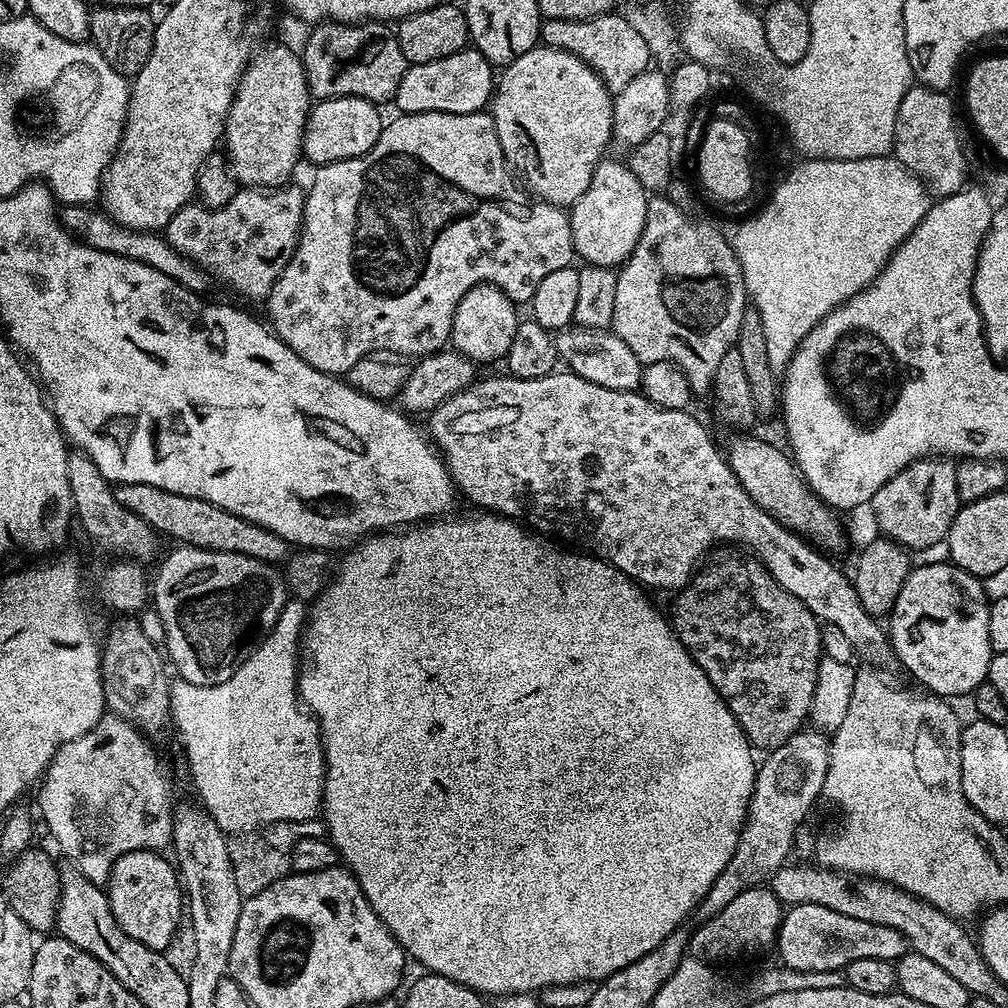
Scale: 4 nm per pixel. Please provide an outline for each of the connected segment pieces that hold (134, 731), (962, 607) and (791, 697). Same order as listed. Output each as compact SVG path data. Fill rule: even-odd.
M106 714L94 726L94 730L90 730L86 734L82 734L82 738L74 738L74 742L66 742L54 754L54 758L48 764L48 770L42 777L40 788L40 808L38 804L38 812L44 815L44 820L48 823L48 828L52 831L52 836L56 839L56 844L69 856L71 867L80 869L85 876L93 878L103 877L114 866L114 862L118 858L122 858L122 854L130 854L134 850L164 850L172 843L172 814L174 811L174 803L172 804L172 780L166 773L160 769L160 760L156 757L156 752L151 748L149 737L140 729L135 728L128 720L124 720L120 716Z
M951 562L943 563L913 567L906 582L902 582L902 590L898 590L886 631L896 651L899 667L904 667L918 683L925 684L929 693L941 698L967 697L976 691L979 684L987 681L988 667L994 655L990 646L990 596L984 593L980 585L983 583L977 577Z
M712 564L697 571L696 575L692 577L692 581L686 587L679 589L673 596L676 597L672 600L672 612L670 611L672 631L676 633L676 637L682 642L682 646L686 646L686 650L692 655L694 662L698 662L698 666L706 674L706 678L710 678L710 682L718 690L718 694L726 702L726 706L734 714L734 718L742 726L742 730L748 736L753 749L771 750L778 748L786 743L792 735L803 729L812 710L814 686L818 682L818 666L822 659L820 651L822 624L821 621L816 619L816 615L798 598L794 598L794 594L782 590L782 586L778 586L778 582L774 582L774 578L763 564L758 568L743 568L742 565L739 568L717 568Z

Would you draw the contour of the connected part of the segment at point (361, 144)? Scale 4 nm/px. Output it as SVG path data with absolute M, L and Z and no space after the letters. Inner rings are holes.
M353 96L313 103L308 113L308 125L304 131L303 159L309 160L312 166L319 166L366 155L380 137L382 127L380 111L381 109L371 100Z

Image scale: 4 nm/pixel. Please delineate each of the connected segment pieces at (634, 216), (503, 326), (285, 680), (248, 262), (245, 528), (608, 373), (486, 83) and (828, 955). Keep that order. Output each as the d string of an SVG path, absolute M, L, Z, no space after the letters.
M605 158L594 170L590 186L576 204L571 205L568 221L572 231L572 251L584 264L619 269L630 258L646 226L646 206L650 196L628 169L623 159Z
M479 284L466 290L462 302L458 302L458 310L454 310L451 347L477 366L503 361L510 350L510 342L514 342L514 330L521 322L516 312L518 306L505 292L498 290L498 286Z
M290 598L282 606L282 614L278 614L278 622L272 624L270 634L256 647L250 658L234 670L234 674L226 682L218 686L194 686L190 682L179 678L170 684L172 694L172 715L174 728L180 731L180 740L184 743L184 756L188 759L188 768L192 771L192 784L200 795L199 803L204 811L214 818L214 822L225 834L256 834L268 824L274 822L302 822L314 820L321 815L324 802L324 744L320 740L320 723L302 703L298 691L298 657L302 652L302 637L306 627L306 608L301 601Z
M289 182L279 188L250 188L241 187L235 194L234 198L230 198L230 202L226 202L226 206L221 208L208 208L205 204L199 202L189 202L186 206L182 206L182 210L178 210L178 214L174 214L174 218L170 218L170 222L162 229L162 235L170 246L174 246L174 250L178 250L187 260L192 260L208 273L213 281L221 280L228 288L233 288L240 296L249 296L252 300L263 301L274 286L276 279L282 274L282 270L290 262L290 258L296 252L296 243L300 241L300 227L304 221L304 197L305 189L295 188L295 183Z
M142 483L115 485L112 496L122 507L142 518L161 535L176 538L179 543L198 548L214 549L216 552L244 553L268 563L283 563L290 554L290 545L273 531L266 530L256 523L246 522L236 514L222 510L213 503L200 498L171 494L154 486Z
M569 326L555 333L556 355L564 360L570 371L576 376L586 378L586 382L594 382L594 386L606 386L606 390L622 390L634 392L640 387L642 365L638 354L622 342L615 332L603 328L582 328Z
M469 46L462 49L461 52L455 52L446 58L438 58L434 62L411 65L408 71L404 73L402 82L398 86L394 104L397 104L400 107L399 111L404 114L409 112L445 112L446 114L483 112L489 107L496 81L494 65L477 48Z
M794 904L783 913L780 932L776 936L775 951L780 951L779 963L796 972L838 972L858 958L899 960L909 951L910 945L900 931L878 922L862 922L862 918L850 918L838 914L838 910L826 910L817 904Z

